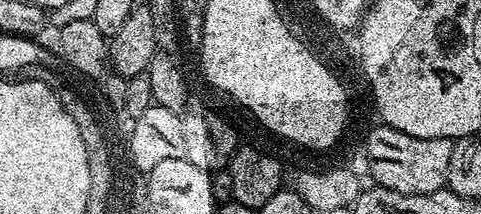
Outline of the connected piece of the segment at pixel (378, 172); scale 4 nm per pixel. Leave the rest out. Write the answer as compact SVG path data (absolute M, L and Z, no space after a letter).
M385 124L377 125L366 134L366 158L377 185L405 194L431 194L446 186L454 147L451 139L417 138Z

